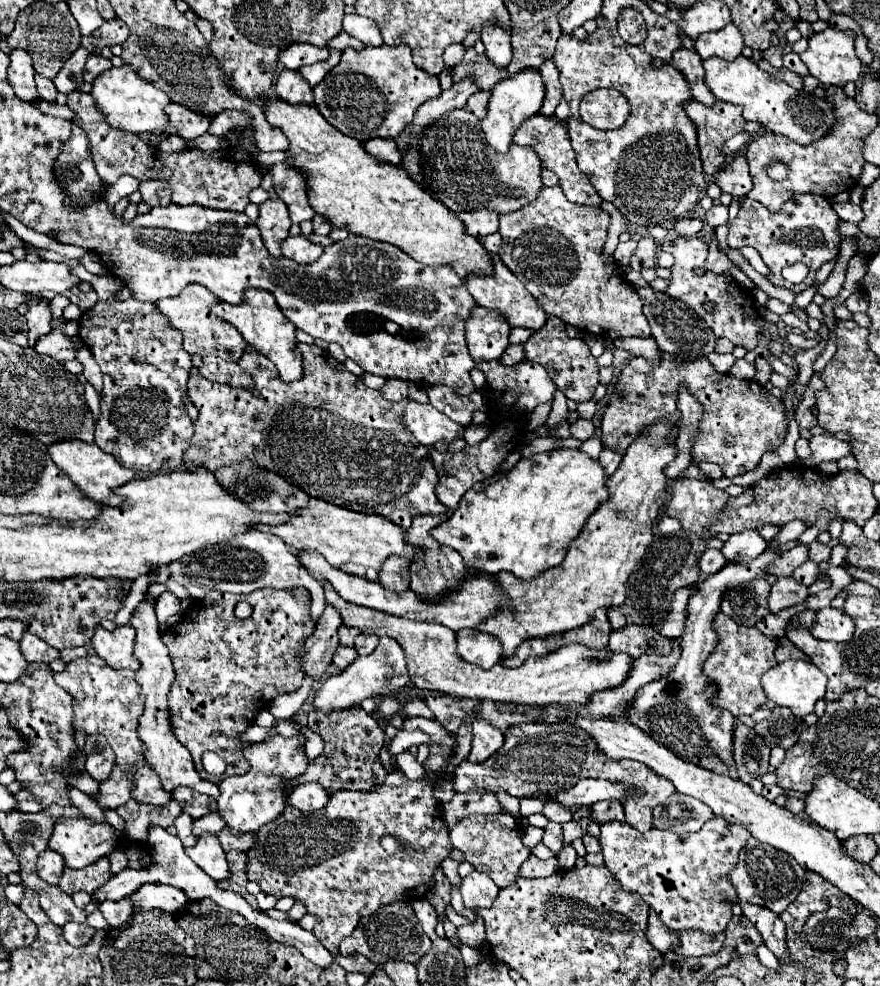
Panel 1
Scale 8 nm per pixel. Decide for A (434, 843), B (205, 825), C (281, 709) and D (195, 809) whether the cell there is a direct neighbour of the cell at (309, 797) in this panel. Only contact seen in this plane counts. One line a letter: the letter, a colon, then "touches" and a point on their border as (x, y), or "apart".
A: touches (310, 811)
B: apart
C: apart
D: apart

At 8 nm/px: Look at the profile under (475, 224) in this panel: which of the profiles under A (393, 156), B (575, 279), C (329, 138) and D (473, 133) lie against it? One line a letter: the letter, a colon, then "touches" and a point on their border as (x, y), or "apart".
A: apart
B: touches (498, 222)
C: touches (464, 227)
D: touches (479, 209)

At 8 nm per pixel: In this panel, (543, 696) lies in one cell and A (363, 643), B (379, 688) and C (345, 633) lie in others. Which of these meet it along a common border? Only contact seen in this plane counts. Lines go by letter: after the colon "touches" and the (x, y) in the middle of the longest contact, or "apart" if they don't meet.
A: touches (370, 633)
B: touches (404, 654)
C: touches (351, 627)

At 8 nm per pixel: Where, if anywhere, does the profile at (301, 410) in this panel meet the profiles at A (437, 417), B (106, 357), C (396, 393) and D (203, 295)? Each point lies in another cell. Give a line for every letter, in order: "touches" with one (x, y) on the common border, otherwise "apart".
A: touches (408, 431)
B: touches (188, 445)
C: touches (391, 400)
D: touches (241, 354)

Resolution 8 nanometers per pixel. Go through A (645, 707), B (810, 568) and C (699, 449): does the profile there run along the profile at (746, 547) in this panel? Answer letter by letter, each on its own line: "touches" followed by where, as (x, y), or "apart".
A: touches (749, 560)
B: apart
C: apart

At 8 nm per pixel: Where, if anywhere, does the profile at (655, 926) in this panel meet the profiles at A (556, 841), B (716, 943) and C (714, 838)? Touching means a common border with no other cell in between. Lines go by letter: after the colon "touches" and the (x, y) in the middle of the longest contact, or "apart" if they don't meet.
A: apart
B: touches (679, 942)
C: touches (663, 922)

